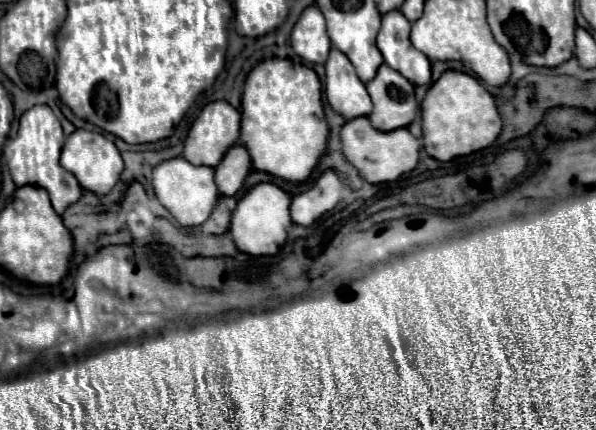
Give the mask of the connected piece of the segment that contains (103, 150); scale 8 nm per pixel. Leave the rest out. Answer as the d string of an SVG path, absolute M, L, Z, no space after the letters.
M77 129L67 137L63 151L61 151L61 165L77 177L77 181L81 183L83 189L93 191L97 195L109 193L123 171L123 159L121 159L119 149L115 147L115 143L109 141L107 137L103 137L101 133L93 133L93 131L85 131L85 129Z

